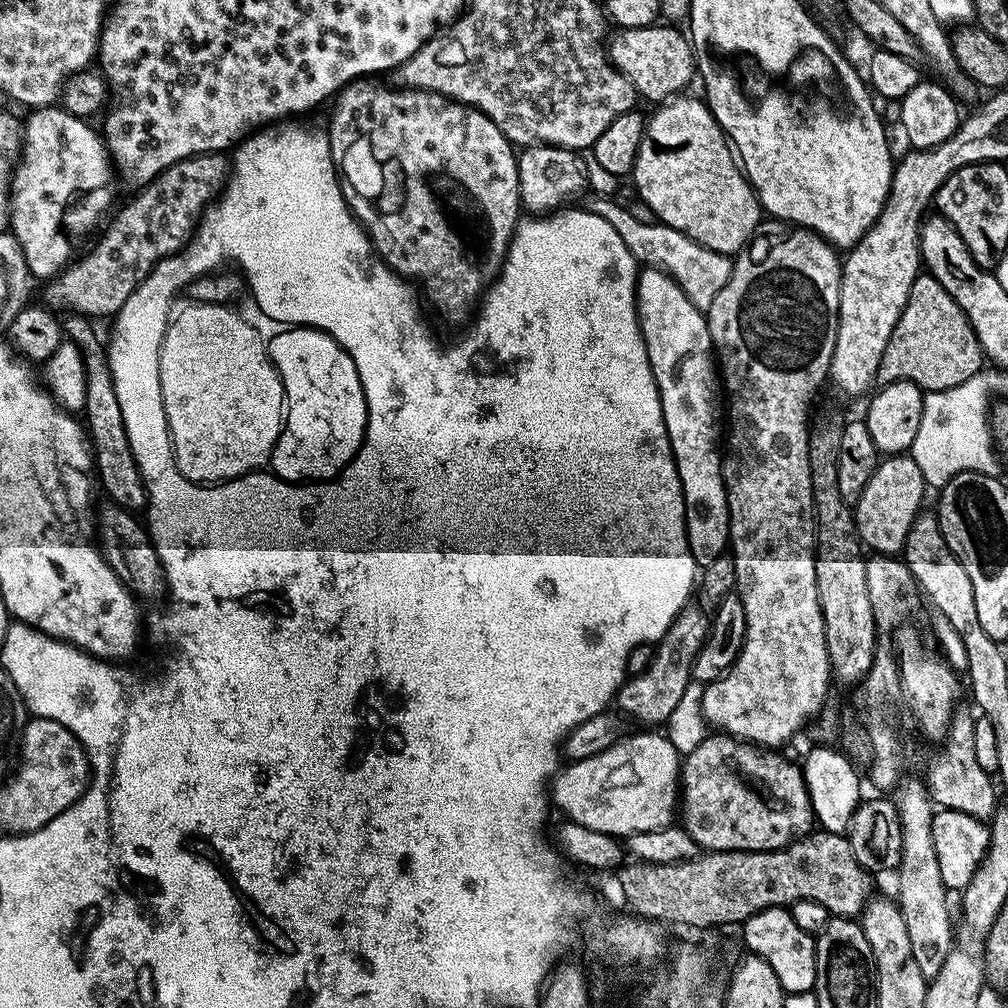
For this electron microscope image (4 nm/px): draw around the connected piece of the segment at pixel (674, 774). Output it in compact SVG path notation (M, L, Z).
M640 730L637 736L625 735L610 750L594 754L594 758L573 760L557 771L550 784L550 800L565 812L567 819L590 830L602 831L606 835L627 838L636 832L658 830L673 823L678 812L678 793L682 788L682 757L674 750L667 735L660 736L656 730Z

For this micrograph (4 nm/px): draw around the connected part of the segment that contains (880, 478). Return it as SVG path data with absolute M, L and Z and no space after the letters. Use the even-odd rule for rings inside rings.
M909 455L885 457L854 505L856 529L863 545L881 555L901 553L909 530L920 514L924 492L926 485L922 472Z

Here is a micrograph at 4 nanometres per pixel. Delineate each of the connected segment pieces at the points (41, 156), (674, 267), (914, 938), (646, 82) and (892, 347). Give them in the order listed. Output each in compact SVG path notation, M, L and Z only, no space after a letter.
M62 106L38 108L29 111L27 115L28 120L26 116L24 124L24 146L12 173L10 231L22 246L29 273L35 279L37 276L40 282L44 282L49 278L55 278L68 267L74 256L72 248L79 246L80 239L87 232L95 233L109 215L114 169L101 133L97 129L95 132L88 125L91 123L87 119L70 114Z
M604 196L590 197L586 208L587 211L598 214L598 218L606 218L606 222L610 222L610 226L614 226L618 234L622 234L622 242L626 242L626 250L630 250L637 265L644 268L657 268L658 271L667 274L680 287L682 294L686 294L686 298L694 302L699 312L706 314L718 290L722 290L722 286L730 282L733 262L731 255L710 250L665 224L659 222L647 224L646 221L639 220L630 209L623 208L622 205L615 204Z
M923 783L906 784L899 789L901 792L900 800L898 799L902 822L898 903L902 918L906 918L906 931L910 933L910 947L914 950L914 962L918 962L918 970L922 970L925 981L931 982L938 974L938 970L942 970L942 962L946 962L946 954L950 954L952 949L954 916L953 913L952 916L948 913L950 892L942 882L942 870L938 870L938 854L934 854L932 837L934 805Z
M657 22L650 28L625 28L617 31L616 37L609 39L606 44L606 55L613 68L617 72L621 72L626 79L631 82L636 91L637 97L648 100L656 100L655 102L664 102L669 98L675 97L677 94L683 93L684 88L693 79L697 79L696 71L696 53L692 51L692 42L687 35L684 36L679 32L679 27L665 26L663 23Z
M921 274L910 286L906 306L894 326L894 334L890 334L890 342L886 342L875 383L883 386L905 380L914 382L925 393L941 392L962 386L962 382L981 372L985 364L984 351L962 306L932 276Z

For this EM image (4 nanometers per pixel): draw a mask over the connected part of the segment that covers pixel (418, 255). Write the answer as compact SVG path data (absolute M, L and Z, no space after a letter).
M372 78L353 80L345 88L340 89L331 105L333 106L332 125L326 128L326 135L332 151L332 160L336 163L336 171L350 192L352 187L352 192L356 195L352 196L351 192L351 195L347 197L348 206L352 210L352 215L364 225L364 230L377 256L397 276L407 278L417 285L420 283L424 287L423 299L425 301L428 299L436 307L437 314L446 323L467 325L468 315L471 312L473 315L477 311L478 301L492 287L493 280L500 275L500 269L504 267L504 259L508 257L508 245L512 243L516 225L522 216L520 179L516 165L517 153L514 151L514 145L502 134L502 130L498 130L498 126L494 126L494 122L490 122L490 118L476 108L455 103L436 92L422 92L419 88L406 87L401 87L400 92L395 92L392 88L379 88L376 82Z

